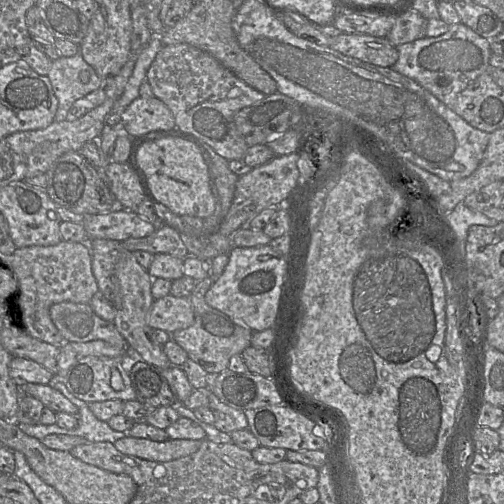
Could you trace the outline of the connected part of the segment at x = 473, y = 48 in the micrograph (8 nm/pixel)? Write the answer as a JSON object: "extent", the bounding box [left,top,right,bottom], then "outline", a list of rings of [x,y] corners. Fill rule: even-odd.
{"extent":[391,23,492,110],"outline":[[[463,23],[450,25],[449,30],[441,36],[418,39],[396,46],[396,49],[398,51],[398,60],[391,68],[416,81],[451,110],[453,110],[456,96],[471,82],[485,72],[490,72],[491,75],[490,56],[492,51],[489,40],[480,36]]]}

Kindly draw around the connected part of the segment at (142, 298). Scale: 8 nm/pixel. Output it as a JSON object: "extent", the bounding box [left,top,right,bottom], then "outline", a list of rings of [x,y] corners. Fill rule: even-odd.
{"extent":[87,239,172,369],"outline":[[[109,239],[89,240],[87,246],[92,254],[92,271],[99,290],[115,309],[114,325],[127,341],[133,354],[159,369],[172,366],[162,346],[153,343],[149,338],[147,325],[148,313],[155,301],[151,287],[153,278],[137,261],[133,252],[125,249],[120,241]]]}

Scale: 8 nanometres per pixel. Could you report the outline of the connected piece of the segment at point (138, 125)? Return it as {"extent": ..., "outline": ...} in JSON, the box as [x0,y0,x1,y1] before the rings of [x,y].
{"extent":[122,96,176,141],"outline":[[[139,96],[122,114],[122,123],[128,134],[139,141],[169,133],[176,128],[174,116],[161,100]]]}

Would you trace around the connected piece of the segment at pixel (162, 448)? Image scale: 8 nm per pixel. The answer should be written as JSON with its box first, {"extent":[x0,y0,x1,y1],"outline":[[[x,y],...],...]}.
{"extent":[114,437,201,462],"outline":[[[125,437],[114,443],[116,449],[129,456],[154,461],[168,462],[196,452],[201,445],[200,440],[168,439],[156,442],[146,438]]]}

